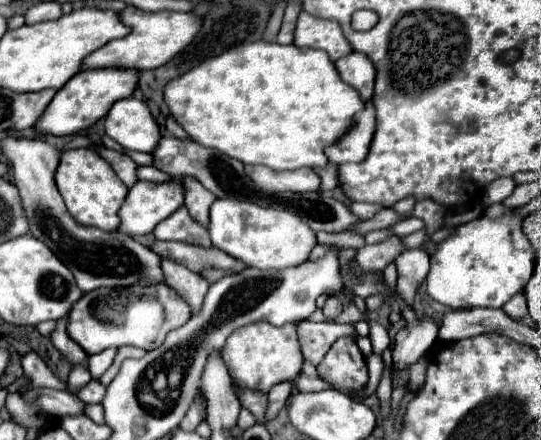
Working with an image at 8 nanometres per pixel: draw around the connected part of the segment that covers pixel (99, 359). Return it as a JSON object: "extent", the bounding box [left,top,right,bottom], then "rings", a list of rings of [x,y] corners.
{"extent":[90,347,118,379],"rings":[[[110,347],[110,349],[104,349],[102,353],[96,353],[90,357],[90,373],[94,379],[100,379],[100,375],[112,365],[116,351],[118,351],[116,347]]]}

